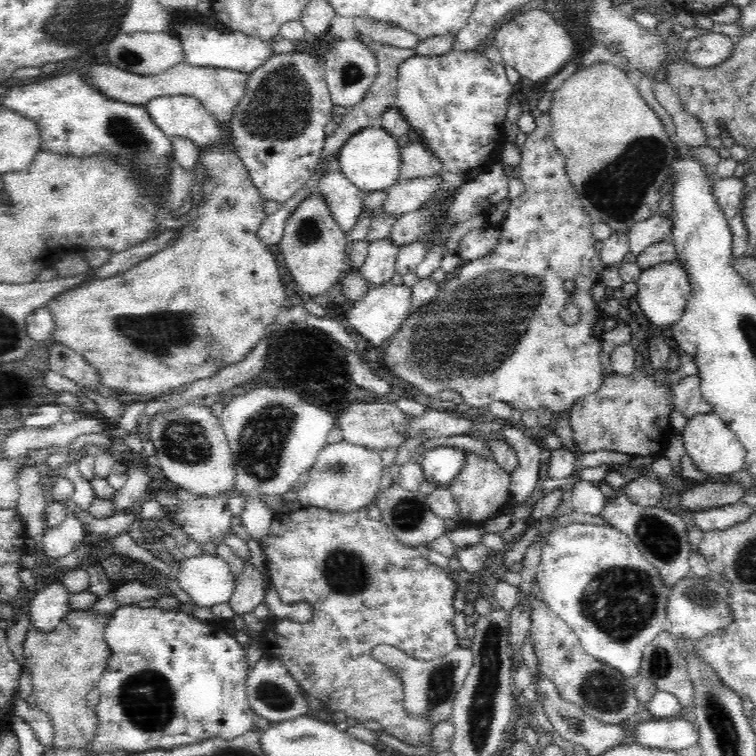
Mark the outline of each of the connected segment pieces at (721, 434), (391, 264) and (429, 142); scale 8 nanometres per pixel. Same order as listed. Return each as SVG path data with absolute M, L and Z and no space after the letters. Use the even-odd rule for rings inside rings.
M714 411L706 414L695 414L687 420L681 432L686 454L692 457L700 471L710 474L732 474L744 470L746 449L735 432L726 425Z
M390 238L369 244L366 260L360 267L360 273L368 281L368 287L372 288L391 280L396 272L399 248Z
M451 49L442 56L422 56L414 54L402 61L397 72L397 92L395 106L402 111L406 120L412 127L412 136L415 141L424 143L442 163L439 169L443 186L441 192L426 205L425 210L432 212L434 208L440 208L444 200L450 200L456 190L466 182L476 180L482 172L494 164L498 151L504 146L506 137L503 134L503 124L509 98L516 92L504 71L504 63L492 63L482 52L454 51Z

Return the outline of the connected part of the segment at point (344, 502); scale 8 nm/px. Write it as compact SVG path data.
M342 440L325 445L310 471L303 477L305 487L296 494L303 507L320 507L342 513L372 504L381 492L383 462L380 451Z

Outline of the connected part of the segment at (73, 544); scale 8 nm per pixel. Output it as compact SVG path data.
M72 510L66 515L64 522L54 528L46 528L42 535L42 542L45 556L58 560L61 556L67 556L74 552L84 539L84 528L76 514Z

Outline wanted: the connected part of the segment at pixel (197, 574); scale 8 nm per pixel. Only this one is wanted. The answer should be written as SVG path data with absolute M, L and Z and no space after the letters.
M202 554L180 560L176 583L198 606L228 602L235 591L235 578L225 560Z

